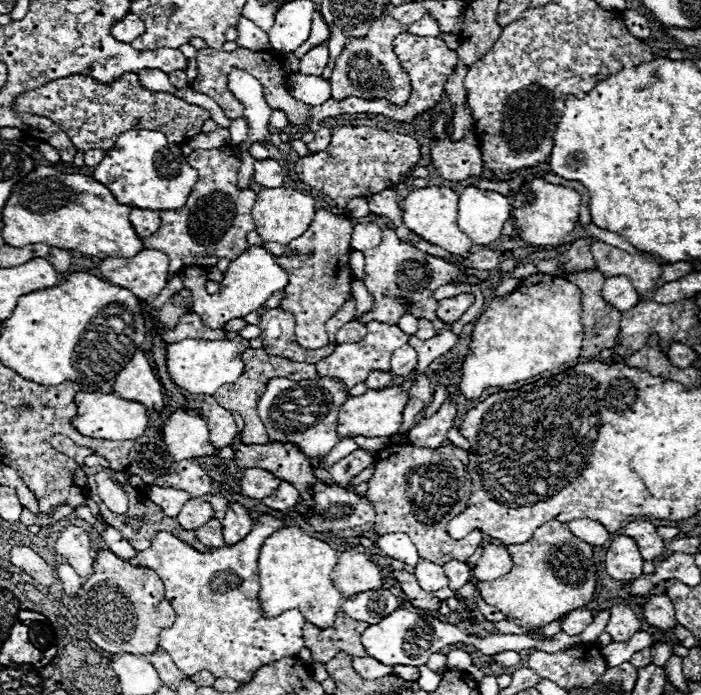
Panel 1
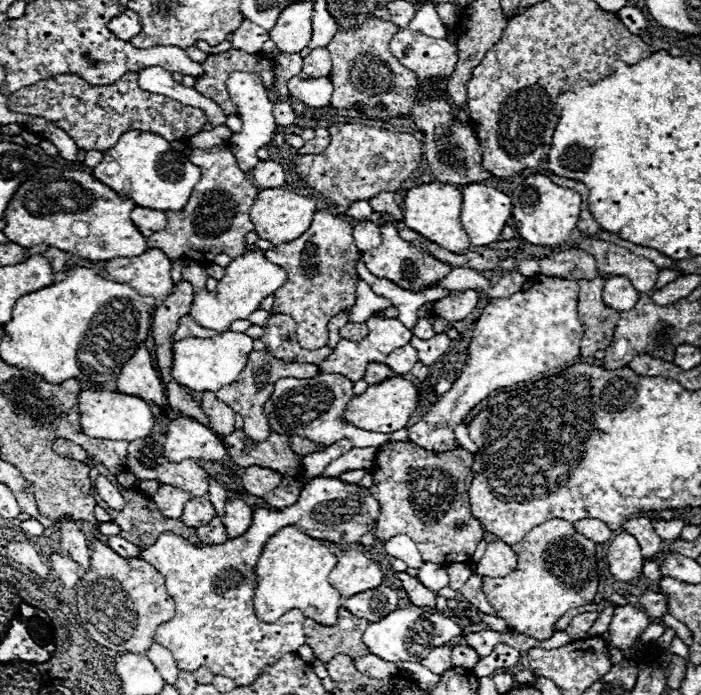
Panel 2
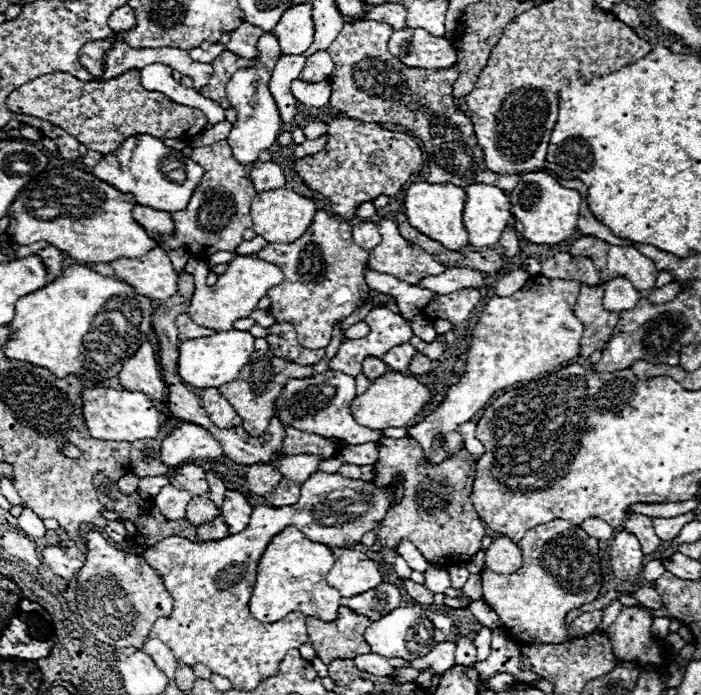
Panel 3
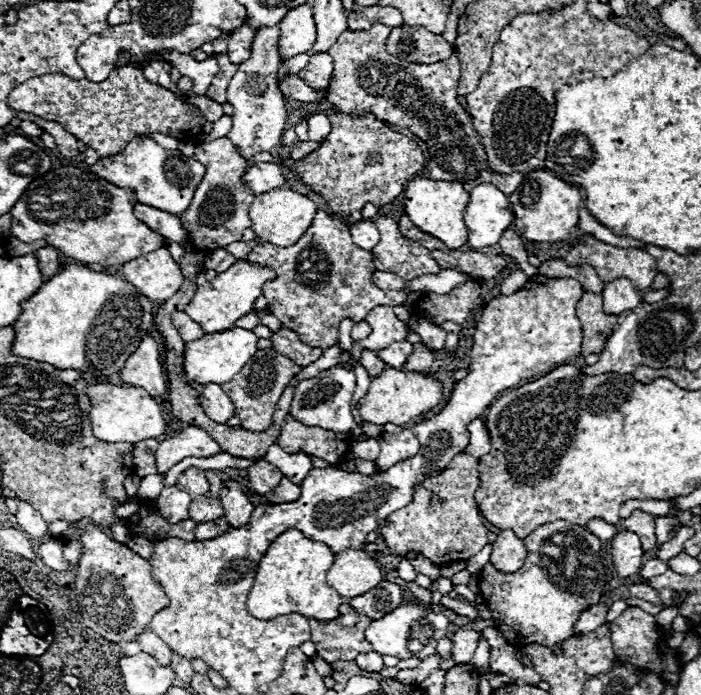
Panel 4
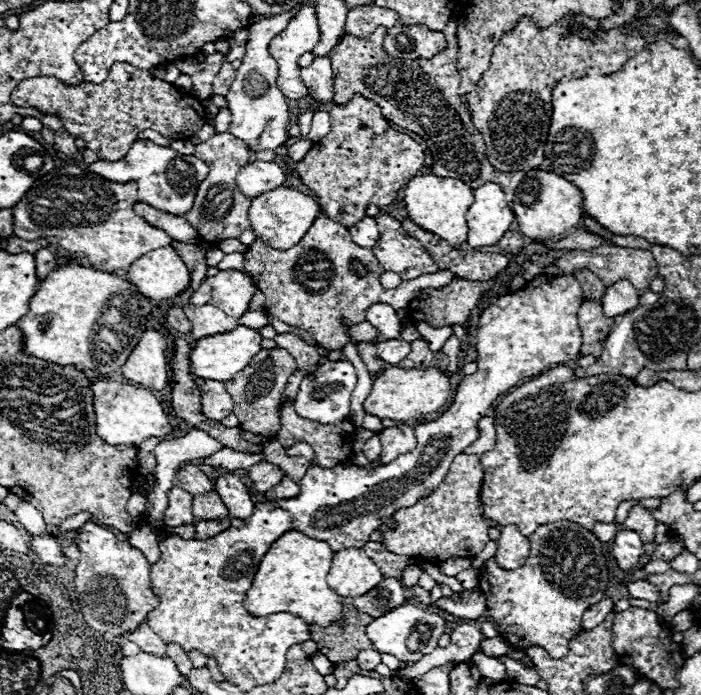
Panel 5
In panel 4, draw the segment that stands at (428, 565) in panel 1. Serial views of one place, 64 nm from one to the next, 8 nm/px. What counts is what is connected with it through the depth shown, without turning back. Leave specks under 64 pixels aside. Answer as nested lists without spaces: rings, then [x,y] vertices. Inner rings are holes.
[[[438,576],[438,578],[434,578],[434,580],[432,580],[430,590],[432,590],[432,592],[448,594],[448,592],[452,590],[452,582],[450,582],[450,578],[446,578],[446,576]]]

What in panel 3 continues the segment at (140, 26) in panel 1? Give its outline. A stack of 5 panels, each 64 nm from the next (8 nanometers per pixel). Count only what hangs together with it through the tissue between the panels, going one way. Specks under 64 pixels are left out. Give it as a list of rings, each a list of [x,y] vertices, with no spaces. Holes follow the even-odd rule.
[[[126,4],[126,6],[118,8],[116,12],[112,12],[112,16],[108,18],[108,26],[110,26],[114,32],[132,30],[132,28],[136,26],[136,16],[134,16],[132,8]]]

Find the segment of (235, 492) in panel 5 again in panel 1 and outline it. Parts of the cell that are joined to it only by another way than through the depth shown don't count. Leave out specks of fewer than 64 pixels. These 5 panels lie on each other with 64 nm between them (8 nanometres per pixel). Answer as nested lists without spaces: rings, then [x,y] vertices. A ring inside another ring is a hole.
[[[230,504],[226,518],[222,520],[222,528],[224,528],[224,544],[232,546],[244,540],[244,536],[248,536],[248,530],[252,530],[252,518],[248,516],[244,506]]]

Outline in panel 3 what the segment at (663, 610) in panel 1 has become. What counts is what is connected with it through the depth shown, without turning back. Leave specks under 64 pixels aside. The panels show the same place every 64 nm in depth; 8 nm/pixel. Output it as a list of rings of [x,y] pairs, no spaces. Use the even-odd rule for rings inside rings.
[[[640,588],[640,590],[634,592],[634,596],[636,596],[636,598],[640,600],[640,604],[646,606],[646,608],[652,608],[652,610],[660,610],[660,608],[664,608],[664,604],[662,604],[662,596],[660,596],[654,588]]]

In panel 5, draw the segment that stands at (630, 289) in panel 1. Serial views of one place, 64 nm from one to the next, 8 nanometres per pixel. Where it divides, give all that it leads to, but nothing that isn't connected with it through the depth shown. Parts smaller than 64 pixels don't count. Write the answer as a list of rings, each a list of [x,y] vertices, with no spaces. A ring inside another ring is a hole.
[[[620,280],[606,288],[602,296],[602,308],[608,318],[614,318],[634,310],[638,306],[638,300],[640,300],[638,290],[628,280]]]

